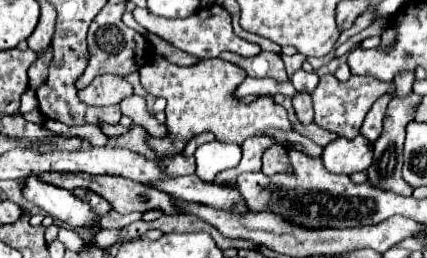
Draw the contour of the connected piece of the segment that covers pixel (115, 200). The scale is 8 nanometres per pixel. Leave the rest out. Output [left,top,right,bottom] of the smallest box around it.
[38,172,182,214]

